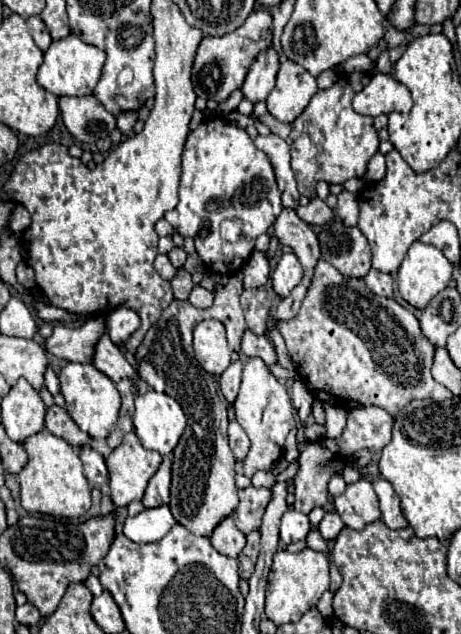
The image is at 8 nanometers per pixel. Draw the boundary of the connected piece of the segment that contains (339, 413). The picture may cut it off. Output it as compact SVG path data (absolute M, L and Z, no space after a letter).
M323 403L323 407L325 407L326 415L326 437L337 439L343 433L343 429L345 429L345 421L347 421L346 409L335 407L335 405L329 407L325 403Z

